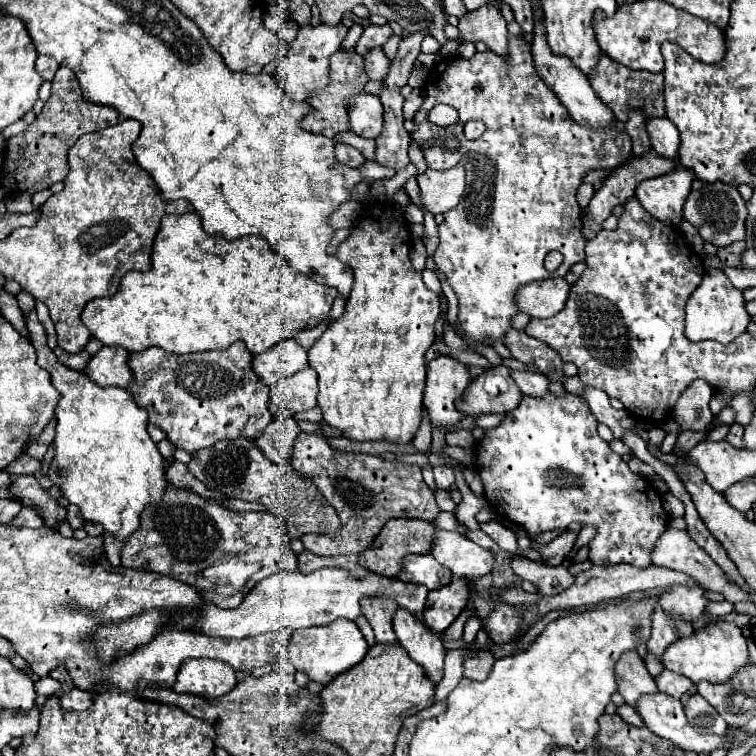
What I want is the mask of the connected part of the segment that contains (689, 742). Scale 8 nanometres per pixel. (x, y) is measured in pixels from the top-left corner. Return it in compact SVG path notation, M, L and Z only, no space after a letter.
M666 693L642 695L636 703L636 713L640 715L644 727L654 735L678 743L684 751L712 753L718 747L724 747L728 741L726 735L704 735L692 729L682 711L680 699L674 699Z

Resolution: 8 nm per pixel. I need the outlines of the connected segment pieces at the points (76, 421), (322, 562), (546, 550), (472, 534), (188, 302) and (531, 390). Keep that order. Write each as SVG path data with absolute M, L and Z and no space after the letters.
M36 311L26 313L24 319L30 343L38 355L36 361L50 373L52 385L60 393L56 405L54 459L48 477L58 485L62 497L80 507L84 521L100 523L106 533L126 539L136 531L142 509L148 503L158 503L168 485L164 459L146 431L146 409L140 407L126 389L98 387L86 373L62 367L46 345L46 331Z
M302 551L302 553L298 555L298 569L300 569L302 573L316 571L316 569L320 569L320 567L332 567L332 565L338 565L338 559L314 555L314 553L310 553L310 551Z
M564 531L552 543L542 545L540 555L542 555L544 563L546 565L560 565L566 559L566 555L574 549L576 537L578 537L578 531Z
M468 529L464 535L466 535L470 541L474 541L476 545L484 547L484 549L492 549L492 547L496 547L496 543L494 543L484 531L470 531L470 529Z
M190 211L190 213L184 213L184 215L164 215L162 219L162 225L160 225L160 231L156 235L156 241L154 241L154 249L152 249L152 269L146 271L146 273L140 273L140 271L130 271L124 275L122 283L120 283L120 291L112 297L102 297L102 299L92 299L86 303L84 307L84 313L82 313L82 323L90 329L90 333L102 341L102 345L120 345L124 347L126 351L144 351L148 347L160 347L168 353L176 353L176 355L184 355L184 353L194 353L194 351L224 351L226 347L230 347L234 341L244 341L246 349L252 353L252 355L260 355L264 353L266 349L274 347L276 343L284 341L284 339L292 339L298 331L304 331L306 327L312 329L316 327L332 309L332 303L336 299L338 291L334 287L328 287L328 285L320 285L316 281L312 281L310 277L302 275L300 271L292 269L290 263L278 255L270 243L266 243L266 239L262 237L240 237L240 239L234 239L234 241L226 241L222 235L216 235L214 241L212 241L212 235L208 235L202 227L202 219L198 213Z
M512 371L514 383L520 387L522 393L542 397L548 391L548 379L540 373L530 373L530 371Z

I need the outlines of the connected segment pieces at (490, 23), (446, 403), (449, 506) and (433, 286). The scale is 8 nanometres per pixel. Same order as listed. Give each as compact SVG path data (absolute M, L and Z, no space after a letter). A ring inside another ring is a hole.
M482 5L476 11L466 13L460 23L458 23L460 37L454 41L448 41L440 47L440 55L456 55L458 45L462 43L476 43L482 41L492 49L496 55L506 57L506 41L508 41L508 31L506 31L506 21L496 5Z
M438 355L434 361L428 363L424 405L434 427L442 425L450 429L464 417L462 413L458 413L454 401L462 397L470 381L472 375L468 367L450 355Z
M436 491L436 503L438 503L440 511L454 511L456 509L456 503L452 501L448 491Z
M424 269L424 271L422 271L422 277L424 277L426 287L428 287L430 291L434 291L438 297L442 297L442 287L440 287L438 277L436 277L436 275L434 275L430 269Z

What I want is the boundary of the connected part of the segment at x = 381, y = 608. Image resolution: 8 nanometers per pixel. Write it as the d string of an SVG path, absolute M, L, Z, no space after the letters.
M362 599L362 615L376 633L376 643L396 643L392 631L392 613L398 609L394 599Z

